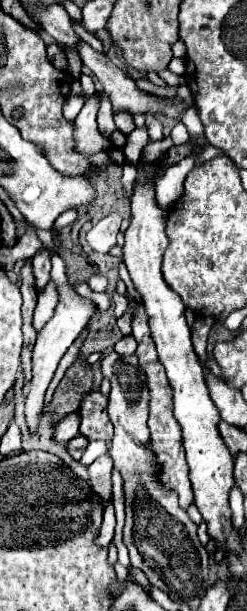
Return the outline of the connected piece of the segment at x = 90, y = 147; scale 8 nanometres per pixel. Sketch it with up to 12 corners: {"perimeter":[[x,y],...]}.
{"perimeter":[[89,97],[75,119],[75,149],[107,151],[111,141],[97,129],[101,97]]}

